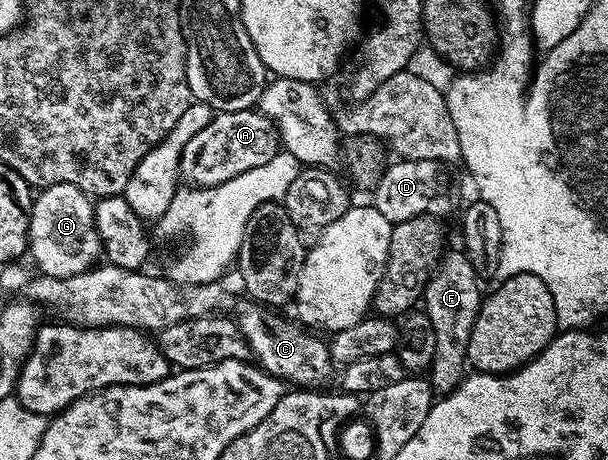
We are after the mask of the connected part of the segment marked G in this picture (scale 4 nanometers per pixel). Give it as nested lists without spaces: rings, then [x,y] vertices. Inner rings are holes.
[[[51,185],[34,198],[29,214],[29,250],[36,270],[55,278],[74,277],[102,258],[101,235],[93,216],[95,203],[75,185]]]

